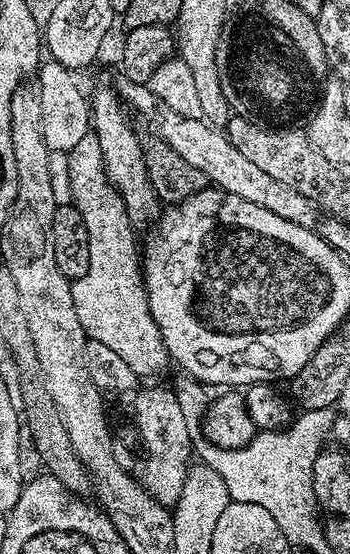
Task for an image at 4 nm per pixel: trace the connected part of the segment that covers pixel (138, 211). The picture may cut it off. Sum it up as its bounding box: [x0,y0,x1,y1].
[91,86,159,223]

